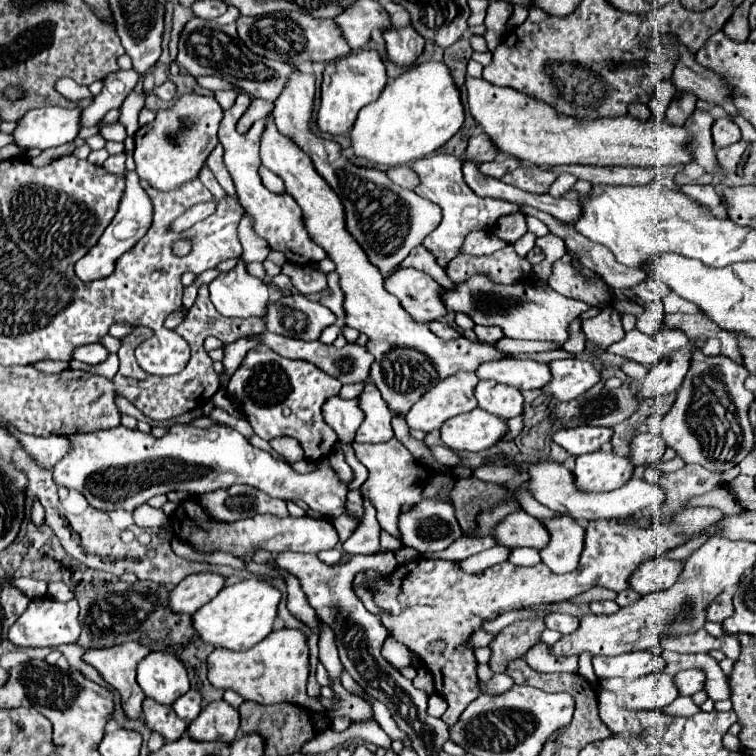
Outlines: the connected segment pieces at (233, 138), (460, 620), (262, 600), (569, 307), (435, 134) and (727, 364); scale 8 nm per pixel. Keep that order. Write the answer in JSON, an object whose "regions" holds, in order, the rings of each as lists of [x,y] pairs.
{"regions":[[[[239,94],[237,100],[235,100],[235,104],[233,104],[233,108],[224,111],[223,122],[219,126],[219,142],[225,148],[225,166],[227,166],[231,178],[235,182],[239,200],[241,200],[243,208],[255,218],[255,230],[257,230],[257,234],[261,238],[265,238],[273,250],[285,252],[287,258],[291,258],[289,262],[293,262],[293,264],[319,262],[319,260],[327,258],[327,252],[319,244],[315,244],[311,240],[311,236],[309,236],[309,232],[305,228],[303,212],[301,212],[299,204],[295,202],[295,198],[291,194],[287,194],[287,192],[275,194],[275,192],[267,190],[261,184],[261,178],[257,174],[257,168],[261,164],[261,160],[259,160],[259,138],[261,138],[261,132],[265,128],[265,120],[255,122],[251,126],[251,130],[245,132],[245,134],[239,134],[235,130],[237,120],[241,118],[241,114],[249,106],[249,100],[251,100],[249,94]]],[[[689,508],[687,514],[679,514],[679,522],[659,522],[659,526],[649,526],[643,530],[627,526],[625,522],[619,522],[619,520],[593,520],[585,528],[587,530],[587,548],[583,550],[579,570],[569,572],[569,574],[555,574],[545,564],[537,564],[533,568],[519,568],[509,562],[501,562],[501,564],[487,568],[479,576],[471,576],[471,574],[457,570],[455,562],[419,558],[417,562],[397,566],[393,572],[387,572],[387,574],[381,574],[377,570],[367,570],[367,578],[369,578],[369,586],[375,594],[375,604],[381,608],[379,618],[381,618],[383,626],[387,628],[389,636],[393,640],[405,644],[411,652],[417,654],[417,658],[423,662],[423,666],[427,666],[431,670],[431,674],[435,678],[437,694],[449,704],[449,708],[441,716],[441,720],[447,726],[453,726],[459,720],[459,716],[463,714],[463,710],[469,706],[469,702],[473,702],[481,694],[479,678],[477,678],[477,660],[475,660],[473,648],[469,648],[467,642],[469,642],[471,634],[481,630],[481,626],[487,620],[495,620],[497,616],[501,616],[503,612],[509,612],[509,610],[521,610],[527,606],[551,604],[551,602],[567,602],[567,600],[587,592],[593,586],[603,586],[603,588],[621,592],[627,588],[627,578],[641,562],[645,562],[649,558],[657,558],[683,542],[679,538],[677,530],[687,530],[687,534],[695,534],[699,530],[705,530],[707,526],[711,526],[711,522],[717,522],[719,518],[723,518],[723,512],[717,508]]],[[[241,580],[233,586],[225,586],[209,604],[201,606],[191,618],[197,636],[215,648],[227,648],[233,652],[249,650],[257,642],[261,642],[273,628],[277,616],[277,604],[281,600],[281,592],[273,588],[265,580]]],[[[479,276],[471,282],[463,282],[457,286],[457,292],[445,290],[443,302],[449,310],[465,312],[473,318],[475,324],[483,326],[499,326],[503,328],[507,338],[523,338],[523,340],[551,340],[563,344],[569,338],[569,324],[589,306],[579,300],[571,300],[561,296],[551,288],[535,288],[529,282],[515,282],[511,286],[495,286],[487,282],[487,278]]],[[[423,62],[405,70],[399,78],[385,86],[383,94],[361,108],[349,140],[357,158],[377,166],[401,166],[441,148],[463,124],[465,110],[453,78],[445,64]]],[[[691,350],[689,372],[677,392],[671,410],[663,416],[659,436],[677,450],[687,464],[701,464],[707,470],[725,472],[737,466],[753,448],[753,432],[747,418],[749,404],[755,394],[745,388],[749,372],[731,358],[705,356],[701,350]]]]}

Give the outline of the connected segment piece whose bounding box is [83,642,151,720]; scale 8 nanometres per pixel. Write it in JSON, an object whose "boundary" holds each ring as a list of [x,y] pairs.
{"boundary":[[[127,642],[123,646],[113,646],[111,650],[87,650],[83,660],[87,664],[91,664],[107,684],[111,684],[119,694],[121,694],[121,706],[127,718],[137,720],[141,716],[141,704],[143,704],[143,690],[139,688],[135,676],[137,676],[137,664],[149,654],[151,650],[147,650],[145,646],[139,646],[139,642]]]}

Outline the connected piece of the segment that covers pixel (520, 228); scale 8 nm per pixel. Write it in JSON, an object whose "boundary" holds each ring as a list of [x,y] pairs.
{"boundary":[[[523,214],[503,216],[503,218],[497,222],[497,228],[495,228],[495,234],[497,234],[499,238],[507,240],[509,244],[513,244],[515,240],[519,240],[525,232],[527,232],[527,224],[525,224],[525,216],[523,216]]]}

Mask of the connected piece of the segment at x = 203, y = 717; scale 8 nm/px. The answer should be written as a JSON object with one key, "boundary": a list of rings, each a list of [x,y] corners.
{"boundary":[[[211,702],[203,712],[187,726],[187,734],[197,742],[235,742],[239,734],[241,718],[227,702]]]}

